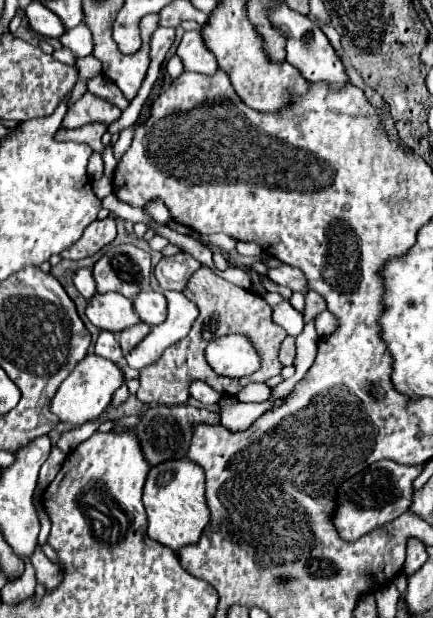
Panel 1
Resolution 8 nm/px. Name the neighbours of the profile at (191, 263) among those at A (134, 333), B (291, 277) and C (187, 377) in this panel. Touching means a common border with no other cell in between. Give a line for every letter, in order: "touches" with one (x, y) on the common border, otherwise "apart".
A: apart
B: apart
C: touches (189, 277)

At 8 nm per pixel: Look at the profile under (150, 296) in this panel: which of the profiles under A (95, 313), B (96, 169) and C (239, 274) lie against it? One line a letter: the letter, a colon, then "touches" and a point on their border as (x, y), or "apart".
A: touches (134, 310)
B: apart
C: apart

